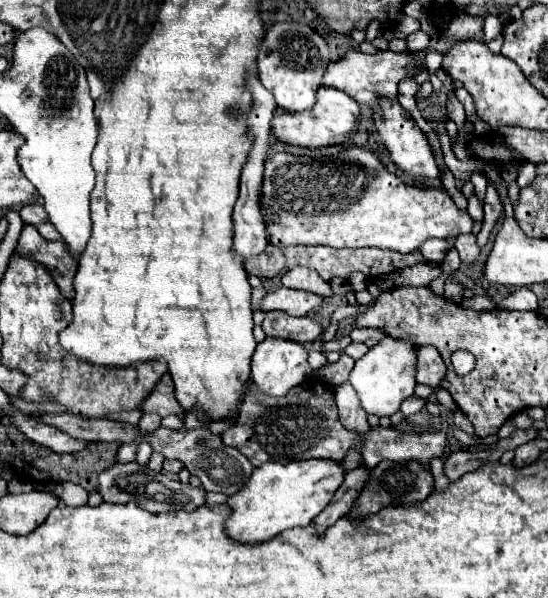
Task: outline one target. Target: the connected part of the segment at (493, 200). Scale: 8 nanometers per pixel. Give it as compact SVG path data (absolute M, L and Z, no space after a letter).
M486 190L486 196L484 196L484 224L482 224L482 230L478 232L478 242L484 246L492 228L494 228L494 222L500 218L502 214L502 202L496 194L496 190Z

